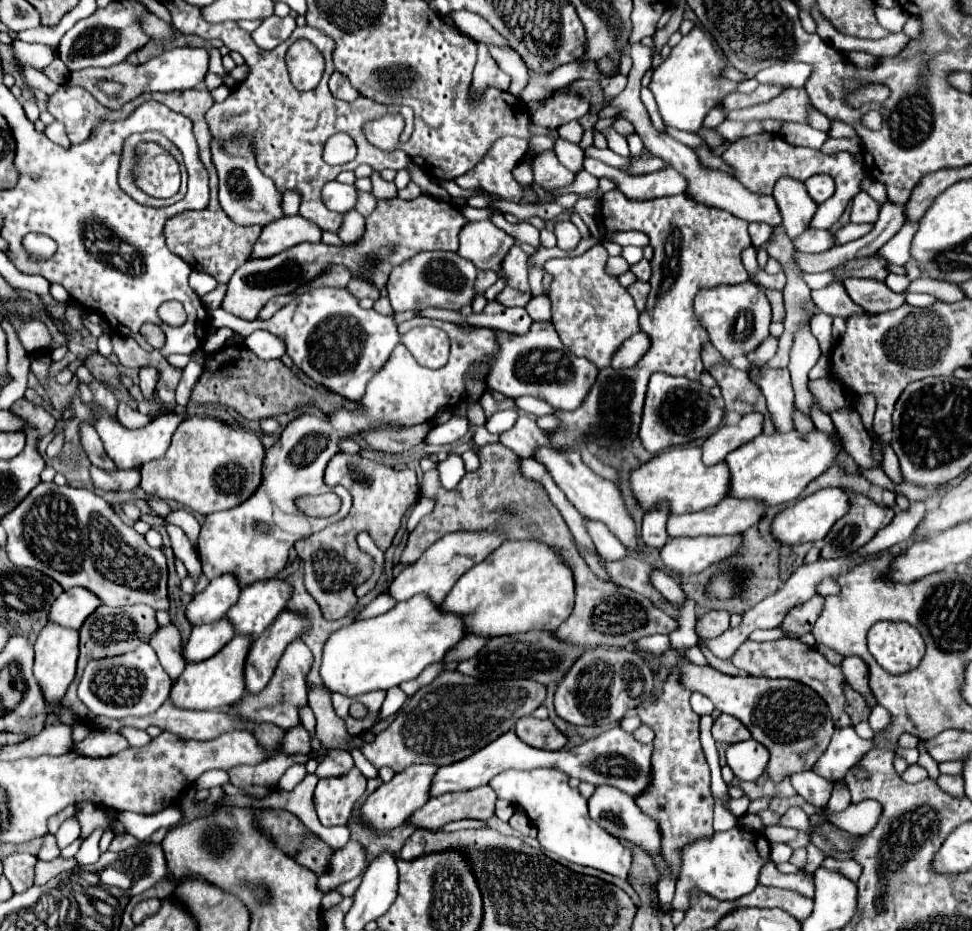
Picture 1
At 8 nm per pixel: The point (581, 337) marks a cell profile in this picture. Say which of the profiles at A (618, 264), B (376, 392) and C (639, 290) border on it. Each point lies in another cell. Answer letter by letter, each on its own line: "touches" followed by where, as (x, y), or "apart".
A: touches (608, 271)
B: apart
C: touches (633, 300)

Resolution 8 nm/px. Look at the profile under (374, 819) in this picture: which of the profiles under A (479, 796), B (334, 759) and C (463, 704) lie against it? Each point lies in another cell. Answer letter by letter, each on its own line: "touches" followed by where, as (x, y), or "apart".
A: touches (419, 808)
B: apart
C: touches (416, 764)

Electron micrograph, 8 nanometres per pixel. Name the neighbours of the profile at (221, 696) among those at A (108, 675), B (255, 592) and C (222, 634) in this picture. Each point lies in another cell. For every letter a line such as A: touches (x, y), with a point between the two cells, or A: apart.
A: touches (170, 690)
B: touches (247, 633)
C: touches (214, 654)

